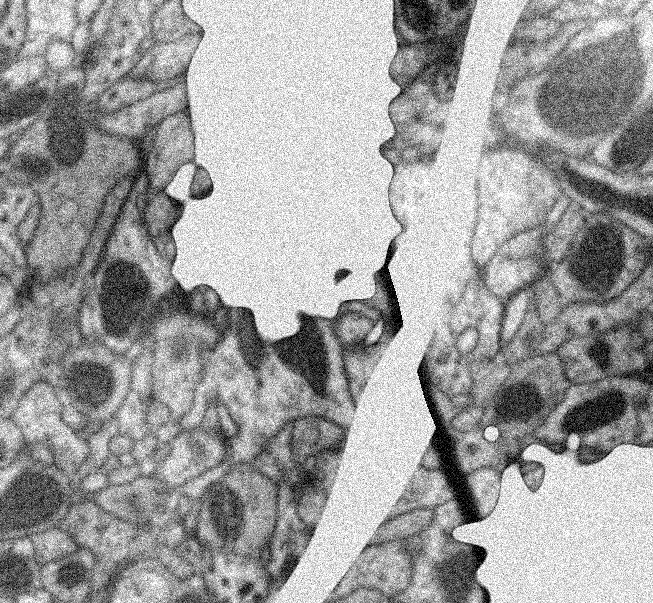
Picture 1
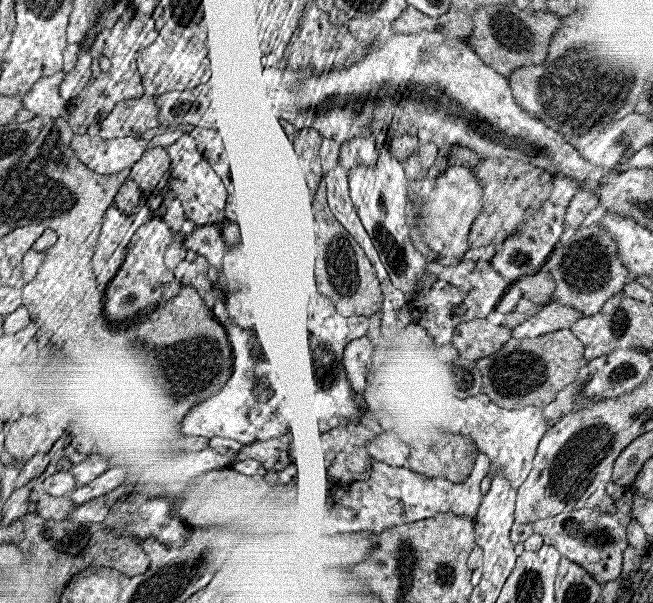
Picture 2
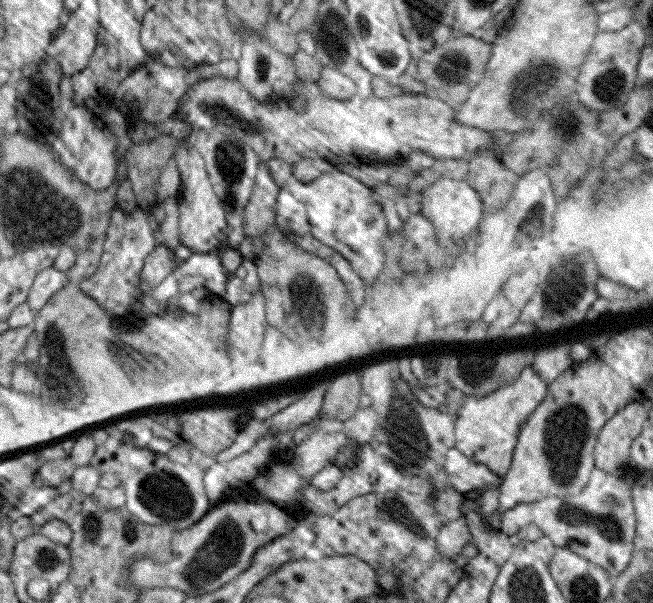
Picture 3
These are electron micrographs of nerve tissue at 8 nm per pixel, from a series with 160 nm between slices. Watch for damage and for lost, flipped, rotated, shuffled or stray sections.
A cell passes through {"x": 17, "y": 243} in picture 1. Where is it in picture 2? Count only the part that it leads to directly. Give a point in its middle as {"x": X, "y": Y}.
{"x": 9, "y": 251}

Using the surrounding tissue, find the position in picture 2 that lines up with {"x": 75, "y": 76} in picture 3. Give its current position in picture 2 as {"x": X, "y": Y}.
{"x": 71, "y": 101}

